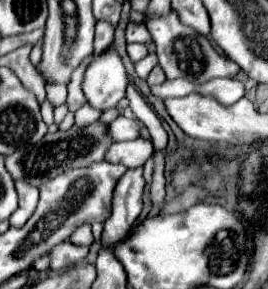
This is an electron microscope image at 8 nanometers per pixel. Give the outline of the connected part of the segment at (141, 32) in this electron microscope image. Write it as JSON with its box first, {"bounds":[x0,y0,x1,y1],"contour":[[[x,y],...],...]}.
{"bounds":[126,22,155,52],"contour":[[[129,22],[126,28],[126,42],[133,43],[142,41],[147,44],[149,52],[155,52],[155,44],[144,23]]]}

